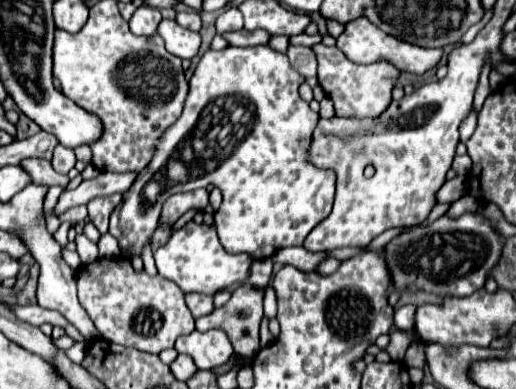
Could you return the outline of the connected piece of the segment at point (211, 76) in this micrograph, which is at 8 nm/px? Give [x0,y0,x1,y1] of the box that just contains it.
[109,45,335,259]

